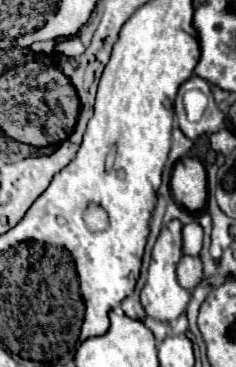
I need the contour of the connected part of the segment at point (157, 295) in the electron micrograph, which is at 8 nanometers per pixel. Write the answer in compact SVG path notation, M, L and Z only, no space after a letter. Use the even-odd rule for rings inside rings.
M173 219L169 221L159 237L157 237L157 243L153 247L153 255L151 255L151 265L149 265L149 277L147 277L147 283L141 291L141 303L147 311L149 317L155 317L159 321L175 321L179 315L185 313L189 301L191 301L191 293L187 289L183 289L177 281L177 265L183 257L183 241L181 241L181 229L183 229L183 223L179 219Z

